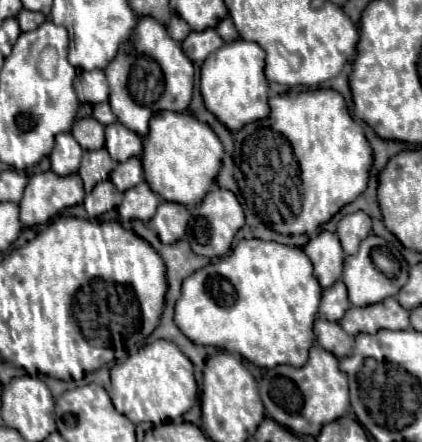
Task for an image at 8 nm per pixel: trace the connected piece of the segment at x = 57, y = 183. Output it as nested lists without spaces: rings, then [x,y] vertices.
[[[53,171],[37,173],[29,177],[25,195],[19,203],[21,223],[25,227],[45,225],[59,211],[83,203],[83,197],[83,181],[77,173],[67,177],[59,177]]]

